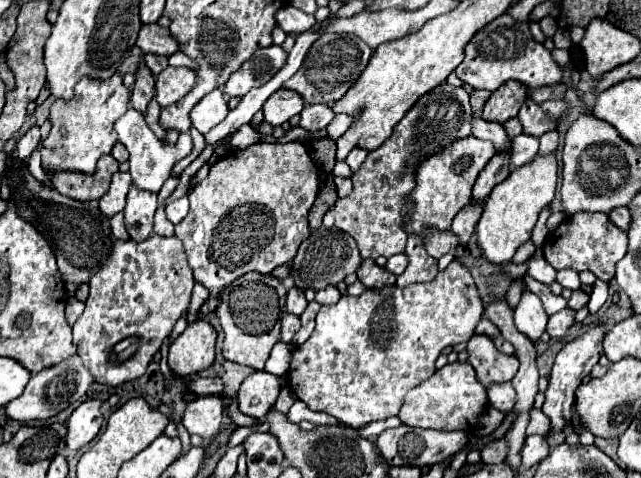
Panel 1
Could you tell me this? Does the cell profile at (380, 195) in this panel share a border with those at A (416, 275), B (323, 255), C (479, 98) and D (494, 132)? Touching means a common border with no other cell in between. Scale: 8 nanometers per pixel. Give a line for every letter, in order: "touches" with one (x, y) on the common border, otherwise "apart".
A: touches (405, 244)
B: touches (351, 237)
C: touches (470, 104)
D: touches (472, 124)

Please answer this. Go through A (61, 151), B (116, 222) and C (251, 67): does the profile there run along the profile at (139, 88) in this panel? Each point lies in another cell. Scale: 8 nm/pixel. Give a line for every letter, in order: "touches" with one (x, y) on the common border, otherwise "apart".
A: touches (129, 97)
B: apart
C: apart

